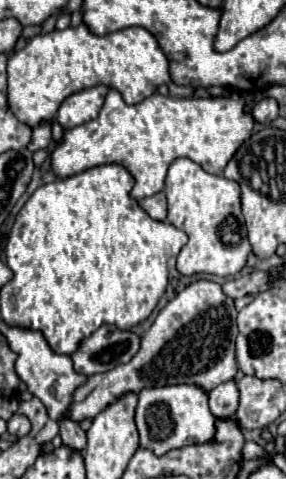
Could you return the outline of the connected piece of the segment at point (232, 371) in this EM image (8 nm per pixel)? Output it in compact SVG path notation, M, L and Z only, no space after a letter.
M190 283L158 313L152 327L140 339L140 351L126 365L116 365L110 373L88 377L86 385L74 393L70 417L74 421L94 419L122 395L140 393L144 387L192 383L210 391L224 381L232 381L238 371L234 357L234 339L238 335L236 315L232 299L222 293L218 283Z

